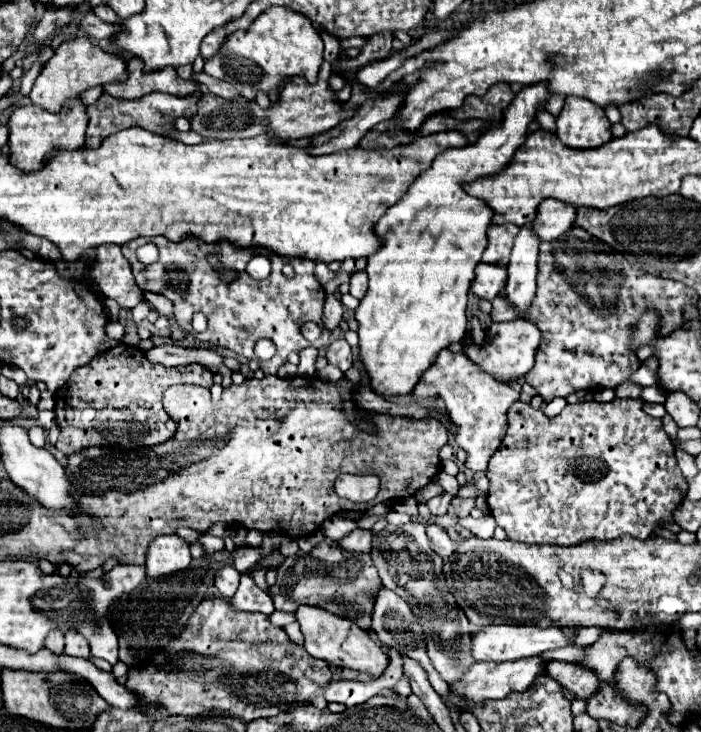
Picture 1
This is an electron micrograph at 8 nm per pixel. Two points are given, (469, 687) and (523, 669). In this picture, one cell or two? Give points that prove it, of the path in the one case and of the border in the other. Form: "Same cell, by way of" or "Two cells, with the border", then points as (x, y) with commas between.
Same cell, by way of (490, 677)

